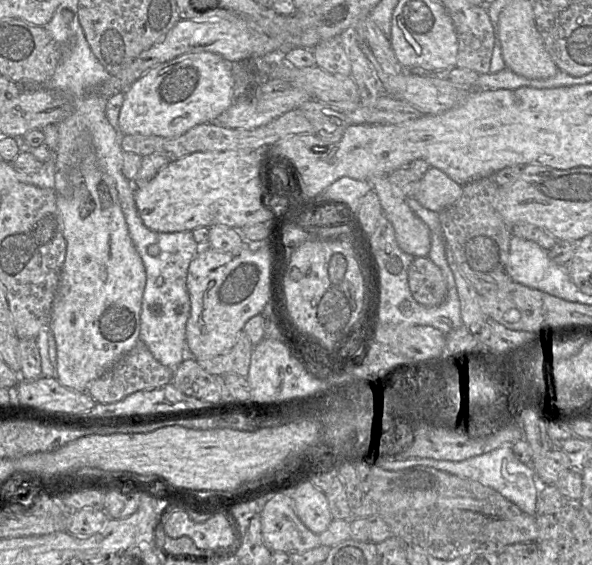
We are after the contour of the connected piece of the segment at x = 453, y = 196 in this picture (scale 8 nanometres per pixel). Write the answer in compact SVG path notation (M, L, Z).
M430 167L422 176L414 199L424 208L437 213L452 206L461 196L463 186L441 170Z

